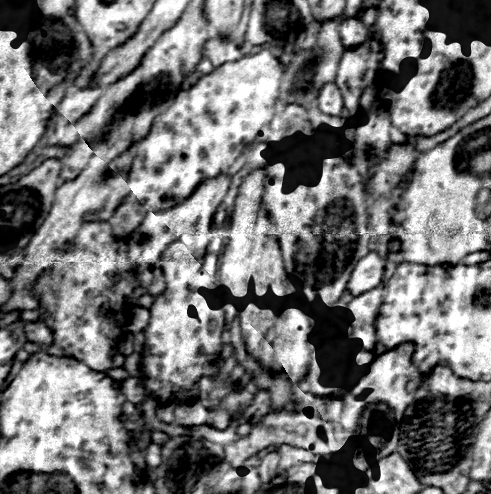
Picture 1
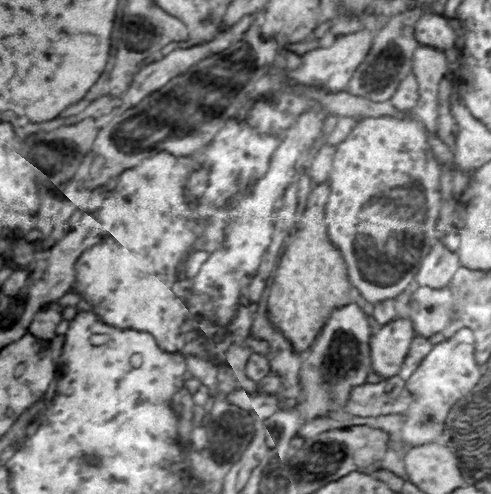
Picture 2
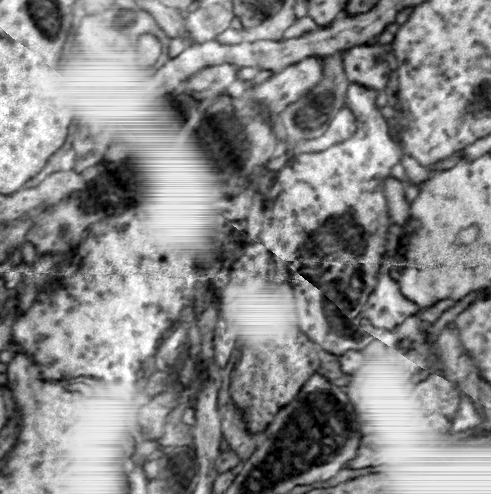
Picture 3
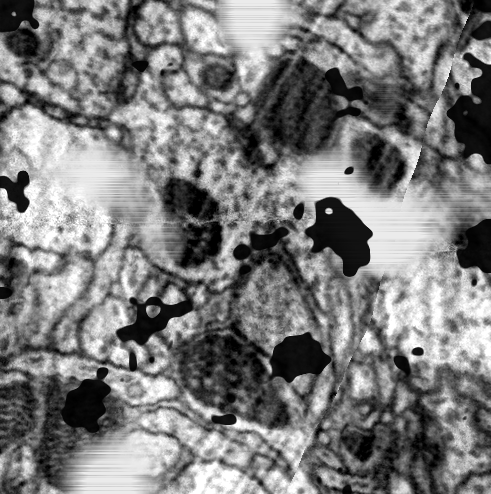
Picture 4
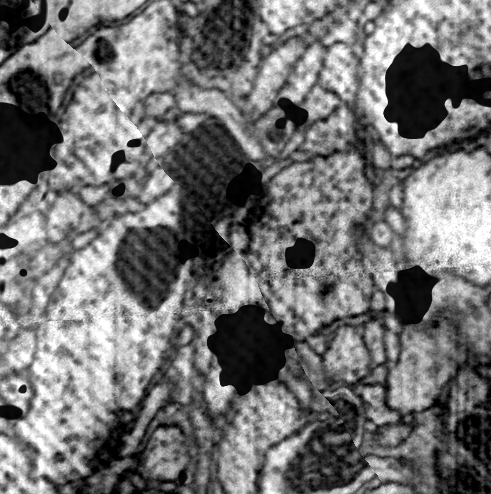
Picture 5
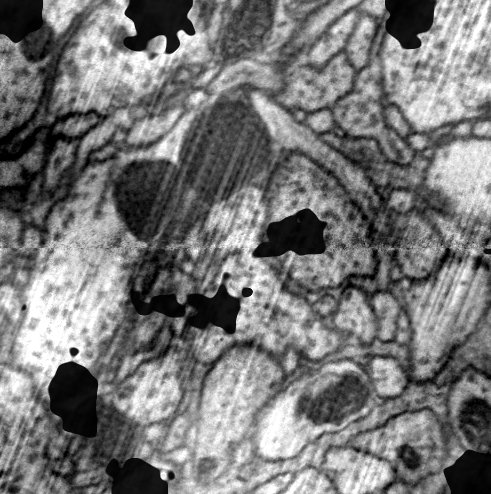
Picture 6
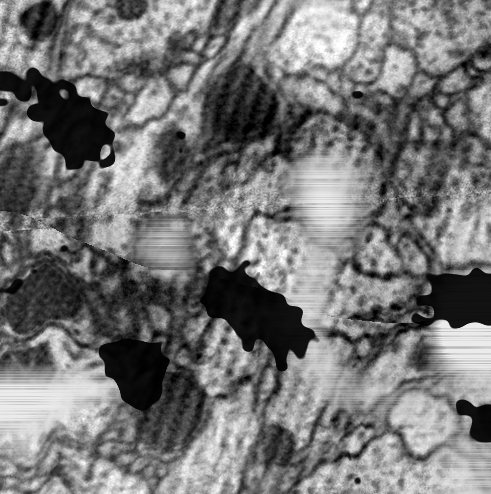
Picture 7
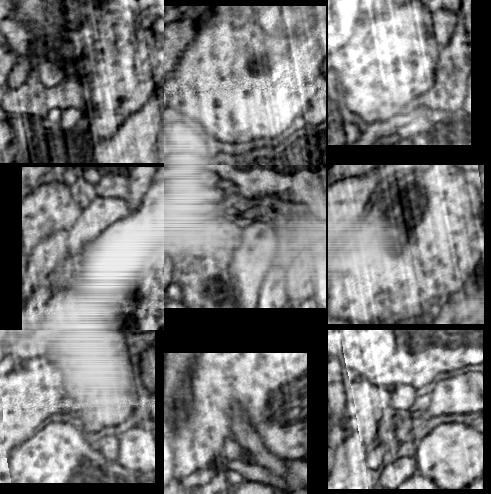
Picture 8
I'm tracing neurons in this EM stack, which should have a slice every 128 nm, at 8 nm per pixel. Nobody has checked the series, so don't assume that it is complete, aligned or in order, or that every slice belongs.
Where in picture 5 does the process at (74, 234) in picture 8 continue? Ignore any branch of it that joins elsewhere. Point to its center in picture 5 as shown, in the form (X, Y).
(156, 145)

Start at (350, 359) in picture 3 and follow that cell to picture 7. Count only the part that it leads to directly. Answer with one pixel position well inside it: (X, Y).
(346, 250)

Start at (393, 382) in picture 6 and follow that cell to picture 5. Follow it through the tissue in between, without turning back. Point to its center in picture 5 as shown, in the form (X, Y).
(374, 396)

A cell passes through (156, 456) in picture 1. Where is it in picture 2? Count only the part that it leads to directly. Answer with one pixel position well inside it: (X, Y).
(199, 436)

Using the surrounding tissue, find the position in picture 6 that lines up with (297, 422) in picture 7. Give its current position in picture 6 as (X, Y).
(220, 455)

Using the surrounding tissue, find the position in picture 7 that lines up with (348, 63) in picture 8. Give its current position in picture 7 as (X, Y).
(264, 32)

